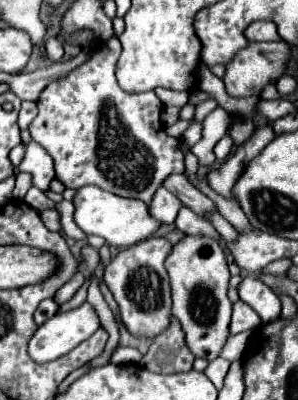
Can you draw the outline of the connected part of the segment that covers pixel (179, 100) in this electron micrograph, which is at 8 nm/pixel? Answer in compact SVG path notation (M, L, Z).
M155 88L155 94L165 106L179 106L179 108L187 104L187 96L189 96L187 92L171 92L165 88Z

